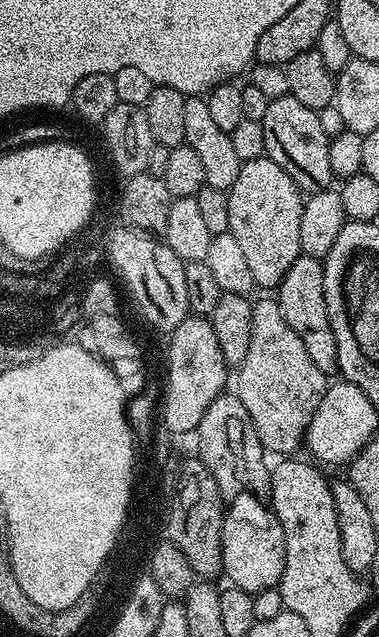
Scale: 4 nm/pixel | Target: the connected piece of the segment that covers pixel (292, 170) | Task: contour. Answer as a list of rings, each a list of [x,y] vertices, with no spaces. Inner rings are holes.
[[[290,95],[282,98],[274,98],[270,101],[264,119],[264,134],[266,135],[265,154],[305,194],[317,193],[323,189],[331,189],[334,185],[334,178],[330,171],[330,147],[328,146],[329,137],[326,131],[322,131],[320,114],[317,110],[305,107],[298,103]]]

